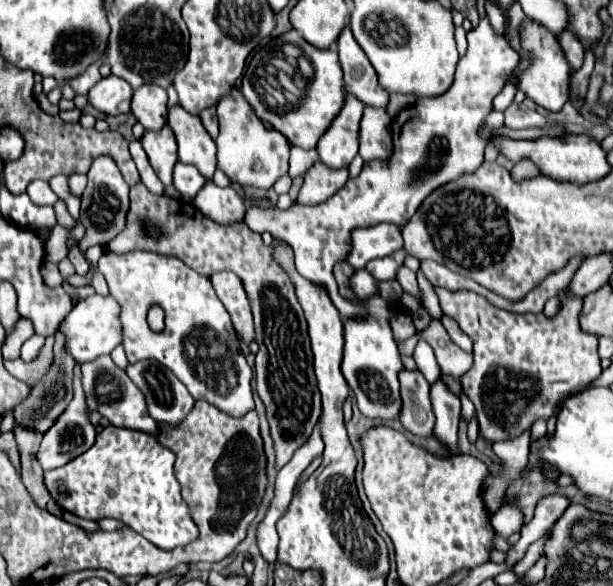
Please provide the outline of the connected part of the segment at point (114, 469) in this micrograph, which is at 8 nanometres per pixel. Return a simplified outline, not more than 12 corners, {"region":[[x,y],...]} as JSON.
{"region":[[108,424],[46,470],[62,510],[154,546],[198,538],[152,434]]}

